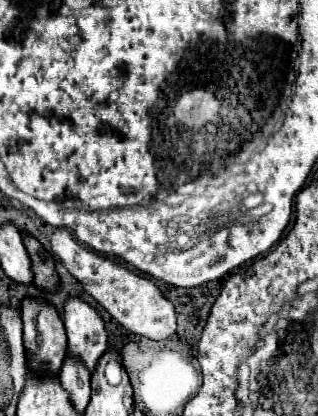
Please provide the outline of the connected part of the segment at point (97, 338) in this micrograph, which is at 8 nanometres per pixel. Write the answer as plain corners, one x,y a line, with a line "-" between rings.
78,296
66,300
62,316
68,334
68,354
78,356
92,372
98,358
108,348
108,334
102,316

